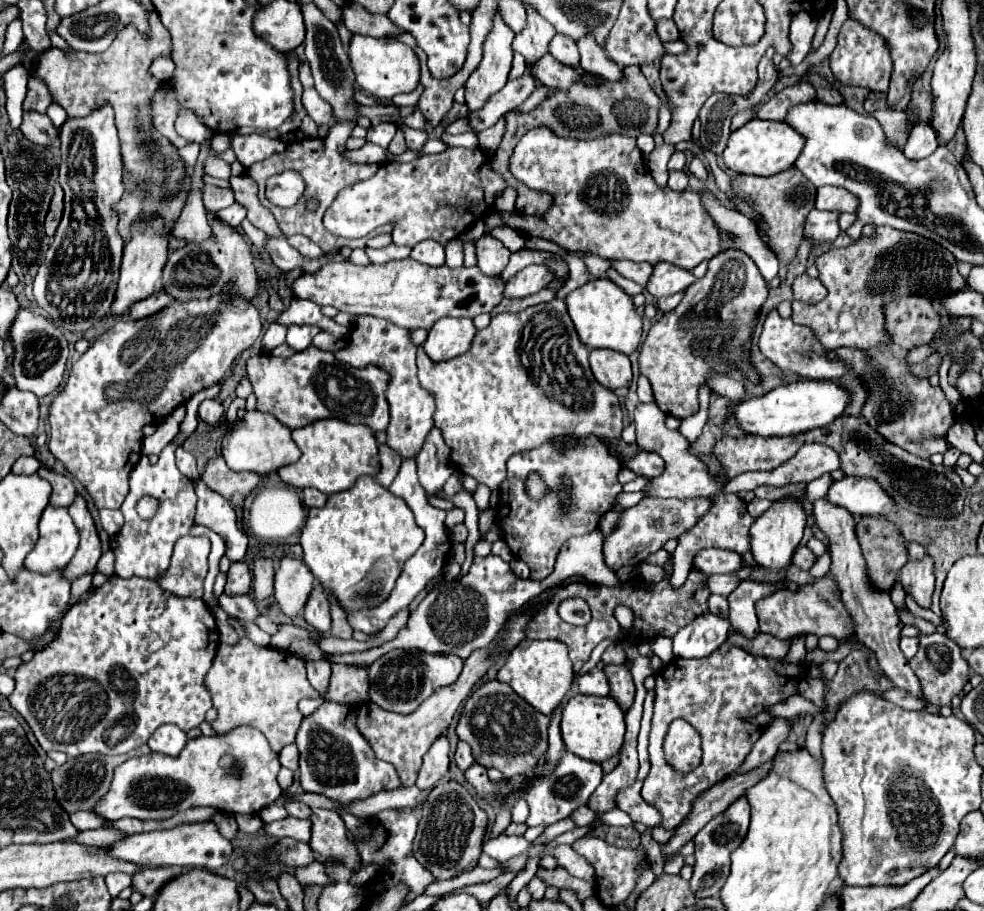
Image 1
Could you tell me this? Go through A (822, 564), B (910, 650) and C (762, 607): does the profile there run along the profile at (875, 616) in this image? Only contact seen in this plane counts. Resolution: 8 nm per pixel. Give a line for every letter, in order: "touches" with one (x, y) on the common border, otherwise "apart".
A: touches (830, 560)
B: touches (901, 650)
C: touches (843, 602)

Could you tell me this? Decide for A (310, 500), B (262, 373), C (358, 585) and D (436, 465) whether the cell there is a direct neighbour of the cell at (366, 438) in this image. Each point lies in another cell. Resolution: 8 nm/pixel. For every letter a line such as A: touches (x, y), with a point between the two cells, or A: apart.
A: touches (317, 490)
B: touches (339, 420)
C: touches (353, 485)
D: apart

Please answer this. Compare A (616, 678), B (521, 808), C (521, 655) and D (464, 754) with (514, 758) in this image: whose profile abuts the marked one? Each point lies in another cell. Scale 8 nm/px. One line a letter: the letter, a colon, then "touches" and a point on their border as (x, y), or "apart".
A: apart
B: apart
C: touches (522, 698)
D: touches (470, 748)

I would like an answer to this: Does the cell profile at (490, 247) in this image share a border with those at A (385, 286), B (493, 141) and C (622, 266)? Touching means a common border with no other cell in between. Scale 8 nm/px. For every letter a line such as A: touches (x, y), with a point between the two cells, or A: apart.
A: touches (485, 274)
B: apart
C: apart

